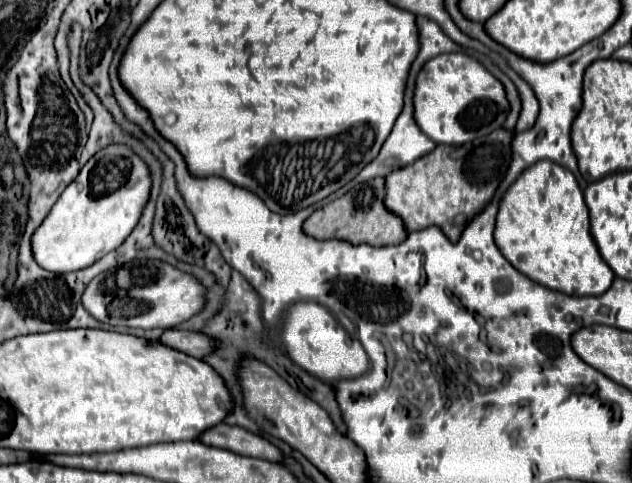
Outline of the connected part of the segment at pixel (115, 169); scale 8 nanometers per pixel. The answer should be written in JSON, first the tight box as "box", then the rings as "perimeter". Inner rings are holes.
{"box":[31,143,151,273],"perimeter":[[[125,143],[97,151],[67,185],[51,213],[31,237],[35,261],[53,273],[85,269],[117,249],[135,229],[151,195],[149,165]]]}

